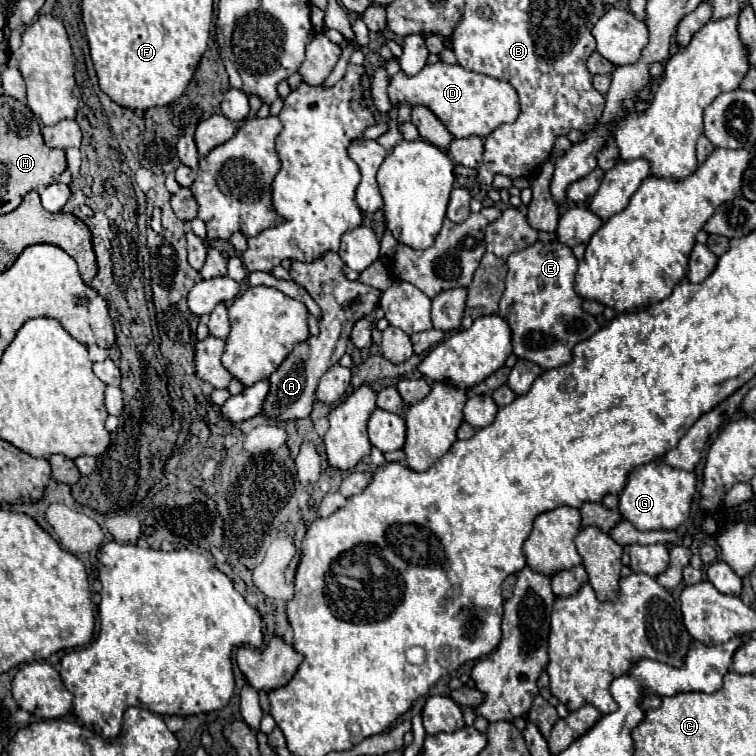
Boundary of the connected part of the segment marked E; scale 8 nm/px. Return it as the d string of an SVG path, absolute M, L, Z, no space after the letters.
M536 241L534 245L526 247L524 251L512 253L508 259L508 275L506 275L506 291L500 299L500 311L504 319L508 319L512 329L512 345L514 353L520 359L530 359L542 369L554 369L568 365L572 361L572 347L588 337L592 337L598 331L598 323L594 315L586 313L582 309L582 297L576 293L574 287L574 275L578 269L578 259L574 257L570 247L564 247L560 241Z

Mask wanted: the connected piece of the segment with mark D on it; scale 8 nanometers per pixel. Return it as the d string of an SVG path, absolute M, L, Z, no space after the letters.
M434 63L426 65L418 75L406 77L402 71L390 81L388 87L390 101L398 103L410 103L414 105L426 105L454 137L486 137L496 127L504 123L514 123L520 113L520 103L516 89L500 79L468 71L460 65L446 65L446 63Z

